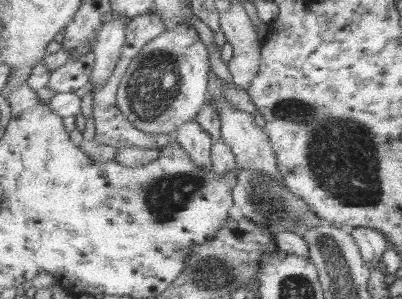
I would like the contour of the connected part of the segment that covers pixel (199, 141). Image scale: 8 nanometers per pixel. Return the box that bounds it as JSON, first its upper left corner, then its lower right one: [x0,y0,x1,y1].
[174,118,214,169]

